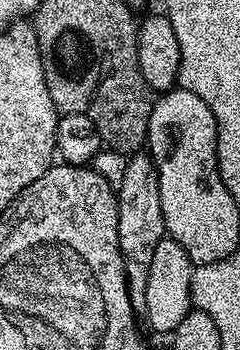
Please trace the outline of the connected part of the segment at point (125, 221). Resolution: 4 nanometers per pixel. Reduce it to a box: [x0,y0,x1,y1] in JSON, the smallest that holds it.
[116,153,165,313]

